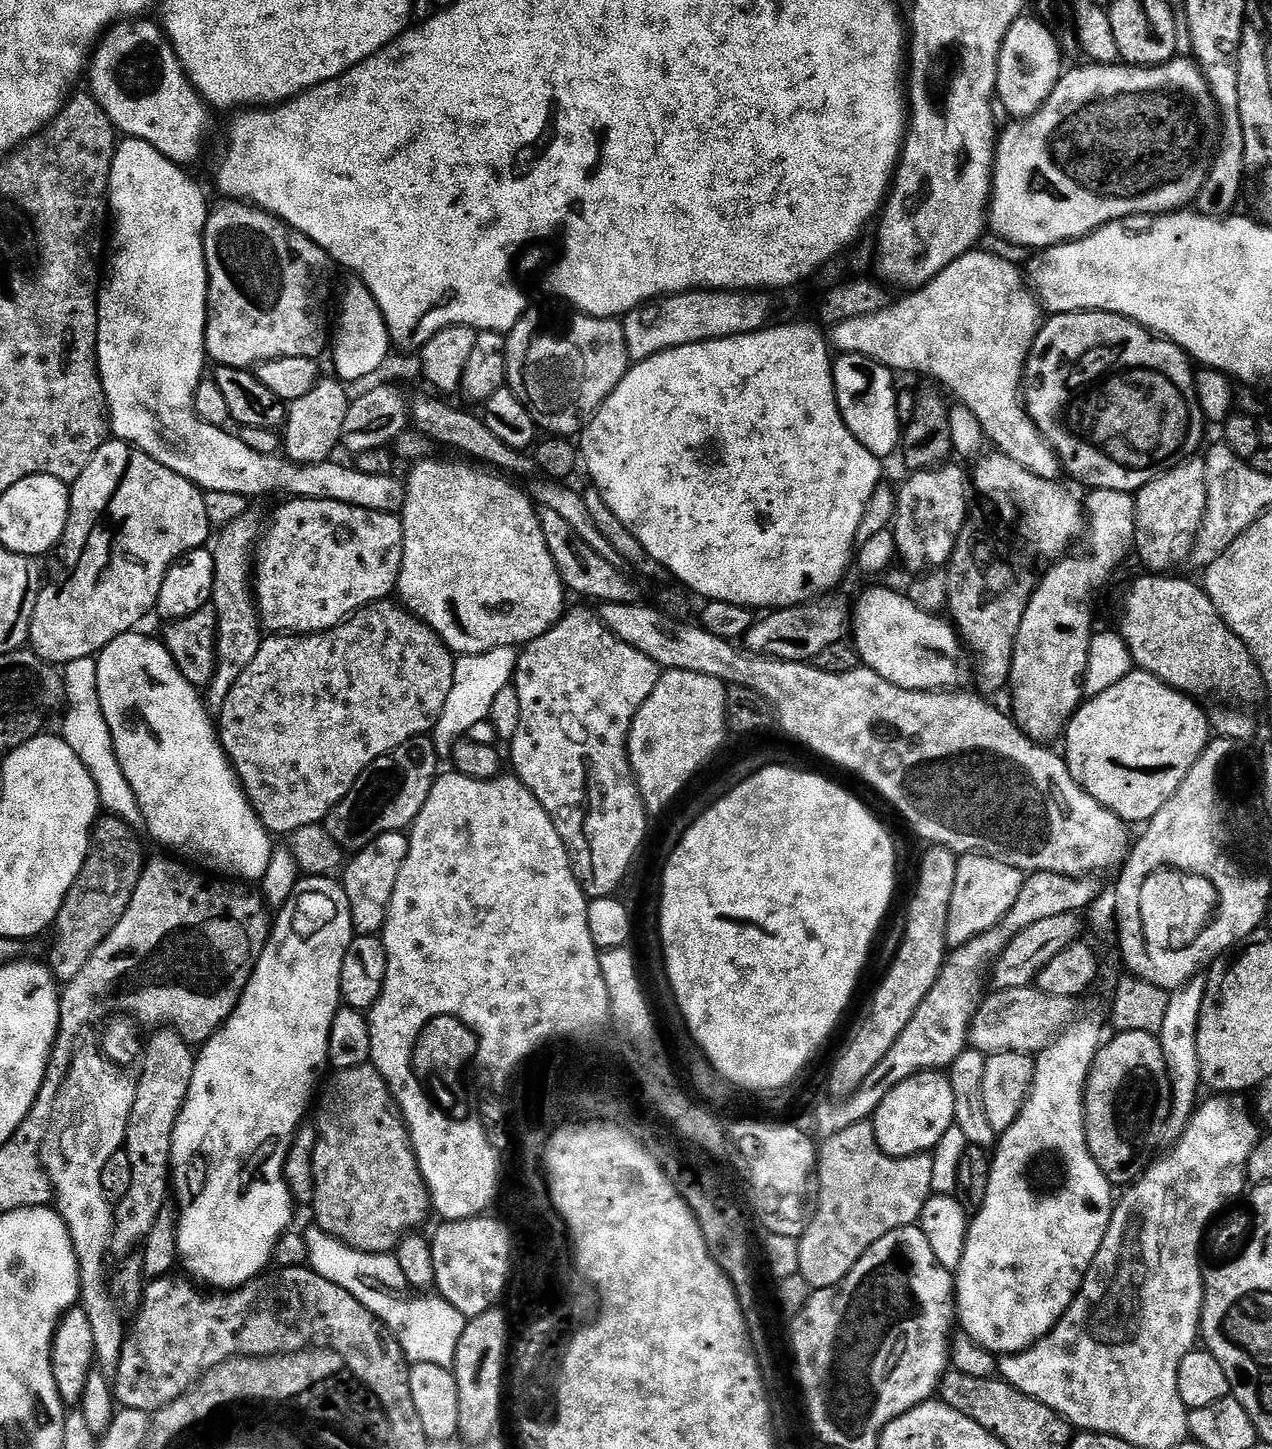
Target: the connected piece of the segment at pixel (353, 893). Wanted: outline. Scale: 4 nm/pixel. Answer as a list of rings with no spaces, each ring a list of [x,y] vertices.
[[[387,832],[372,844],[355,853],[343,869],[342,883],[344,893],[350,902],[352,927],[360,934],[376,934],[383,929],[388,916],[388,903],[394,894],[394,882],[398,882],[398,870],[408,853],[408,836],[404,832]]]

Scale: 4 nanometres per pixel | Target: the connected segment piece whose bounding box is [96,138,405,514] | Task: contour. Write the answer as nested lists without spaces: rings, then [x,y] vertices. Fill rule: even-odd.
[[[131,138],[121,139],[121,144],[117,146],[116,153],[112,156],[112,168],[108,174],[108,194],[110,196],[108,202],[112,206],[112,216],[116,221],[112,224],[112,252],[116,257],[108,264],[108,277],[104,280],[104,290],[98,294],[97,301],[97,325],[96,325],[96,369],[100,371],[100,381],[102,382],[102,390],[104,391],[104,402],[106,405],[106,416],[110,421],[110,432],[115,439],[122,440],[126,444],[132,445],[133,448],[145,452],[150,458],[154,458],[154,462],[162,462],[162,466],[166,466],[170,470],[174,470],[174,474],[178,474],[182,478],[186,478],[191,484],[195,484],[197,488],[203,490],[205,493],[228,493],[230,495],[240,495],[245,498],[251,498],[251,496],[260,496],[263,492],[268,492],[271,488],[277,488],[280,492],[289,492],[287,495],[292,498],[319,498],[322,500],[337,500],[338,502],[346,502],[347,504],[353,504],[359,508],[365,508],[366,510],[374,510],[375,512],[390,512],[393,514],[399,513],[404,507],[404,489],[405,485],[400,484],[392,476],[379,476],[376,472],[359,472],[356,468],[347,468],[344,464],[332,464],[333,462],[325,463],[305,463],[301,466],[299,463],[291,463],[287,459],[279,458],[276,454],[264,455],[261,452],[255,452],[245,442],[240,440],[239,435],[227,432],[228,428],[224,426],[208,424],[207,421],[202,420],[194,411],[194,397],[196,395],[196,388],[199,387],[204,375],[204,360],[206,361],[206,353],[204,351],[204,325],[208,319],[208,268],[204,265],[204,238],[201,235],[202,225],[206,220],[206,208],[204,212],[204,196],[200,193],[200,188],[196,184],[192,184],[192,180],[187,176],[185,169],[179,164],[175,164],[170,158],[166,158],[160,151],[154,146],[150,146],[150,142],[145,140],[134,140]]]

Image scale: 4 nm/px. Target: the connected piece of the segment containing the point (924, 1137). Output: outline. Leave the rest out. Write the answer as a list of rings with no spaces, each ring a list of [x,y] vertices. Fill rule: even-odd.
[[[943,1071],[919,1072],[916,1076],[906,1078],[882,1098],[875,1116],[870,1120],[878,1146],[887,1156],[917,1156],[920,1152],[931,1153],[944,1134],[956,1123],[954,1114],[954,1090]]]

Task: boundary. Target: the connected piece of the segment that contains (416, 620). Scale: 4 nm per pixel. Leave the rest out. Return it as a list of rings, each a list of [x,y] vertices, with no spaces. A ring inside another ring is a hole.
[[[368,602],[364,607],[357,608],[343,624],[336,628],[329,628],[327,632],[314,632],[311,634],[272,634],[261,639],[258,654],[252,656],[251,662],[246,666],[244,673],[232,683],[231,688],[224,693],[218,716],[218,735],[220,743],[224,745],[228,759],[232,761],[237,777],[248,795],[252,809],[259,816],[269,833],[285,832],[291,834],[300,828],[311,824],[319,825],[328,815],[328,811],[336,805],[343,796],[354,786],[358,774],[370,766],[379,756],[392,752],[402,742],[415,736],[423,736],[435,729],[442,710],[446,706],[446,698],[450,694],[452,685],[452,669],[454,667],[453,653],[440,640],[440,636],[429,624],[425,624],[420,617],[408,611],[399,603]]]

